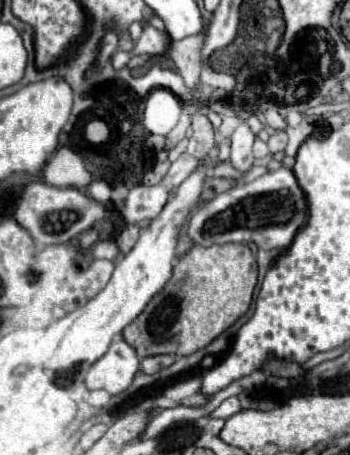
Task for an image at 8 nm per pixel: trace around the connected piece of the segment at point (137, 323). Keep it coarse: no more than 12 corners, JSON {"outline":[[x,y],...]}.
{"outline":[[196,244],[122,336],[194,354],[246,314],[248,244]]}

